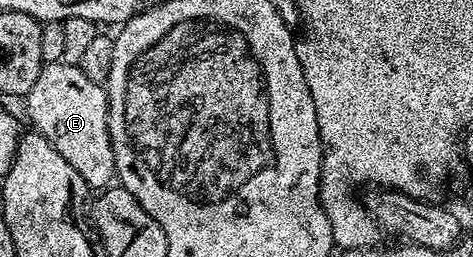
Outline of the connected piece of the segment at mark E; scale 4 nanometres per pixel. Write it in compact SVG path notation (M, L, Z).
M62 60L43 64L36 83L32 83L32 91L28 91L24 98L26 113L30 116L33 132L44 135L76 171L86 181L91 190L101 191L115 180L114 152L108 131L108 103L106 102L105 88L99 82L88 79L84 71L76 65L66 65Z

